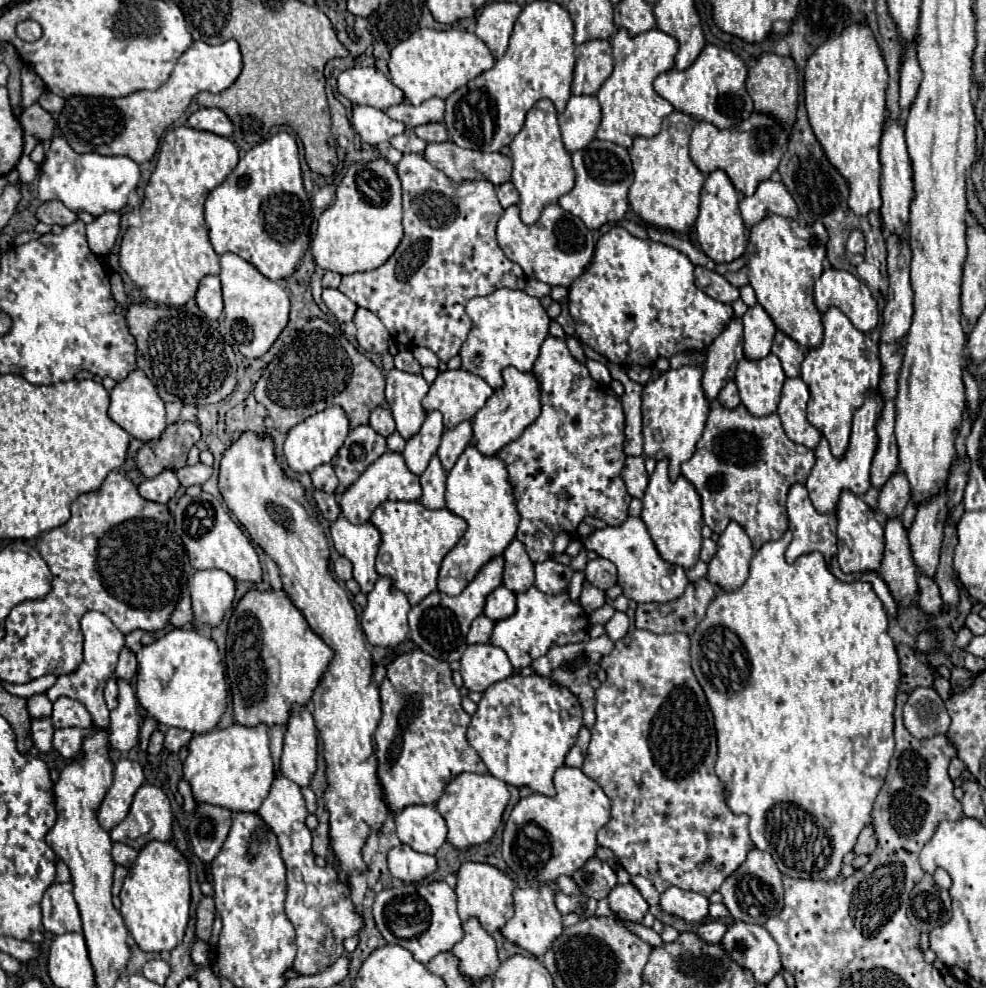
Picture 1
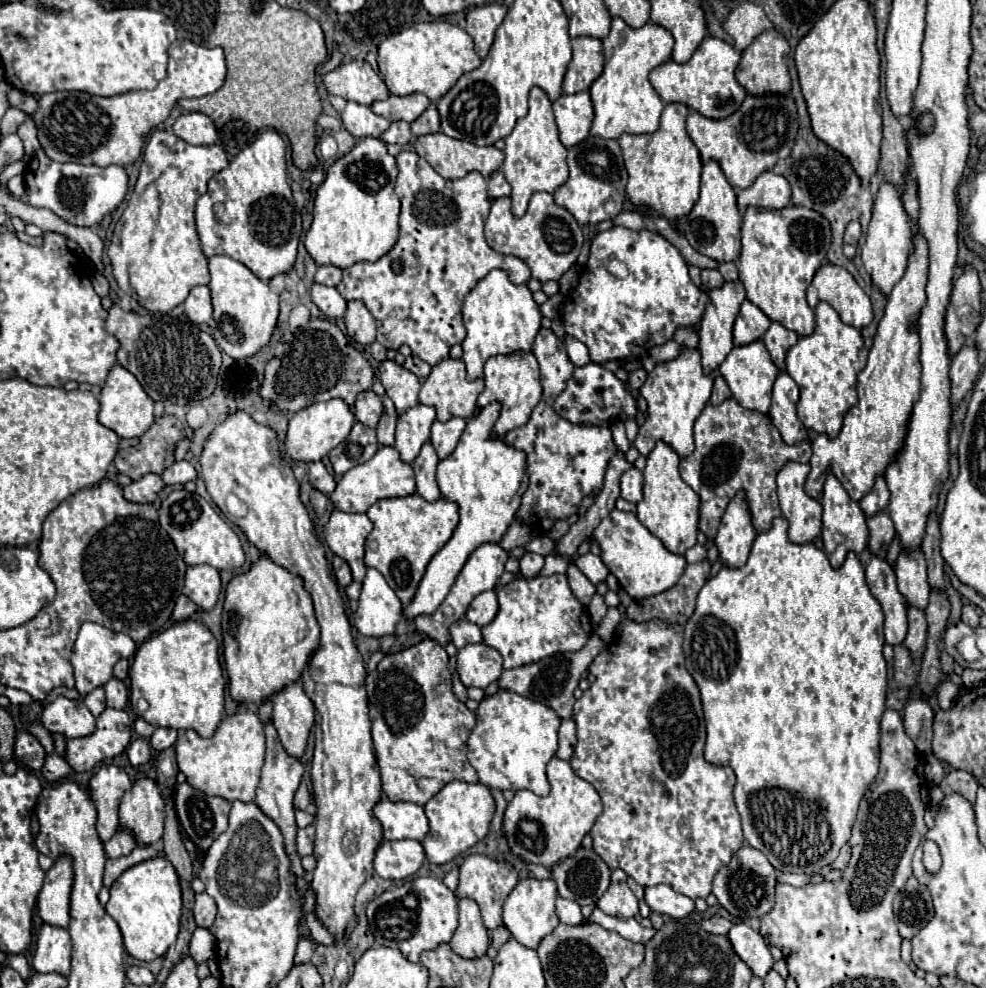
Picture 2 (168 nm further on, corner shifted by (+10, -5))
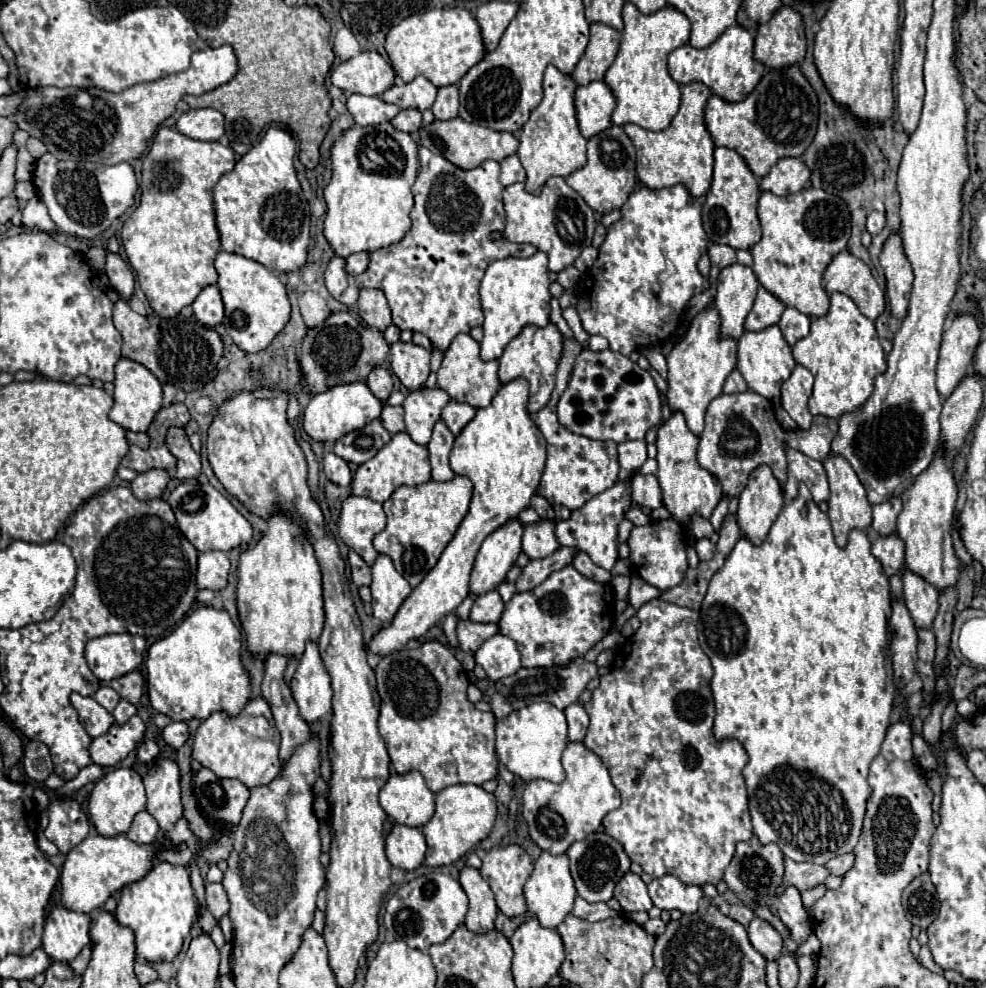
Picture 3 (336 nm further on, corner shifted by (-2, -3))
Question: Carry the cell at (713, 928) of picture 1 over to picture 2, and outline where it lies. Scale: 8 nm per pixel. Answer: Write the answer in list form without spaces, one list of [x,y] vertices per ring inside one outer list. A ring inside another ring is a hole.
[[[713,915],[713,917],[701,921],[701,927],[707,929],[709,933],[715,933],[715,935],[727,935],[729,929],[731,929],[731,925],[733,925],[733,923],[731,923],[729,919],[723,919],[723,917],[719,917],[719,915]]]

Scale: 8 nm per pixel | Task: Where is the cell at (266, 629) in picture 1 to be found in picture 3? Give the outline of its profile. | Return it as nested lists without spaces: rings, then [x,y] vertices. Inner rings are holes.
[[[273,515],[267,521],[267,525],[269,529],[261,537],[261,541],[253,549],[245,549],[241,553],[237,581],[237,611],[243,633],[247,637],[247,651],[253,659],[267,661],[267,655],[273,653],[299,659],[305,651],[305,645],[309,641],[317,641],[323,631],[325,611],[321,595],[321,571],[305,531],[295,521],[291,521],[289,515]]]

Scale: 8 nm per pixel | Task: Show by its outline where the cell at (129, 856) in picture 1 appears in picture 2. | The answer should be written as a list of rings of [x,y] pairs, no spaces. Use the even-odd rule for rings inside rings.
[[[119,829],[107,843],[105,843],[105,851],[111,859],[115,857],[123,857],[129,855],[133,849],[137,847],[137,837],[131,829]]]

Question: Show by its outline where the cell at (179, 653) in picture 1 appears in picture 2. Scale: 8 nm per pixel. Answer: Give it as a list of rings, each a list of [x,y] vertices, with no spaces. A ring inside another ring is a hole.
[[[183,619],[177,625],[171,625],[159,635],[147,639],[135,653],[133,663],[129,667],[131,681],[131,705],[137,709],[137,701],[145,699],[149,703],[147,711],[137,711],[147,723],[155,727],[171,727],[171,729],[195,729],[201,737],[211,737],[217,725],[223,719],[225,711],[225,677],[219,663],[219,643],[215,635],[199,621]]]

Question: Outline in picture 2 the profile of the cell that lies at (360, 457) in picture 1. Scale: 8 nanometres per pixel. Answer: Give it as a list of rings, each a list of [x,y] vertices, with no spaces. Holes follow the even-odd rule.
[[[355,423],[349,437],[345,441],[341,441],[335,449],[331,449],[329,461],[333,465],[333,471],[337,475],[343,475],[345,471],[353,469],[355,465],[369,461],[377,449],[379,449],[379,443],[375,437],[375,429],[371,429],[363,423]]]

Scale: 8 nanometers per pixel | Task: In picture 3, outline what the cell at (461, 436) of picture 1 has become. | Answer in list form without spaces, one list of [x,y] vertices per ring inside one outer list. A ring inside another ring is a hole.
[[[449,401],[447,407],[443,409],[441,413],[441,419],[447,423],[449,431],[453,435],[459,435],[463,431],[463,427],[475,417],[475,409],[467,403],[455,403],[455,401]]]

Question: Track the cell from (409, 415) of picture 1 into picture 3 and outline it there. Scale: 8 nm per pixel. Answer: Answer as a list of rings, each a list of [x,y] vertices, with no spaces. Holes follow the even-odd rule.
[[[413,343],[391,345],[391,369],[407,391],[419,391],[429,377],[431,351]]]

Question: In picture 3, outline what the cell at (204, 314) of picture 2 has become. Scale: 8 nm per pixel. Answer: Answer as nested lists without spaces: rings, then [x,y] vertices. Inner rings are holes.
[[[209,285],[199,293],[199,297],[193,301],[193,313],[197,321],[207,327],[215,327],[223,321],[223,301],[217,285]]]

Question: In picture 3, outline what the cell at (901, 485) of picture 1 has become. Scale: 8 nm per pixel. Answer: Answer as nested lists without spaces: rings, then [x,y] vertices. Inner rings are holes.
[[[897,533],[891,535],[877,535],[877,539],[871,545],[871,553],[881,561],[885,573],[891,577],[903,569],[905,561],[905,545],[897,537]]]

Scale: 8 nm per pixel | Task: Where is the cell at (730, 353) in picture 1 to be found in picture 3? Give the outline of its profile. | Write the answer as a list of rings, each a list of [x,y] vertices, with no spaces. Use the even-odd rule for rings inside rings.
[[[735,263],[719,273],[717,295],[713,305],[721,317],[723,337],[739,339],[745,333],[743,323],[753,307],[757,289],[759,289],[759,281],[753,275],[751,267],[743,267]]]

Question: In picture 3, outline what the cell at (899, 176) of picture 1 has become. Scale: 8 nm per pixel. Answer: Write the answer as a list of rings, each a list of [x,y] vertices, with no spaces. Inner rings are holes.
[[[899,233],[889,235],[879,255],[879,263],[887,279],[887,299],[891,315],[903,319],[909,305],[913,271],[911,263],[907,263],[907,255],[903,255],[903,241],[899,239]]]

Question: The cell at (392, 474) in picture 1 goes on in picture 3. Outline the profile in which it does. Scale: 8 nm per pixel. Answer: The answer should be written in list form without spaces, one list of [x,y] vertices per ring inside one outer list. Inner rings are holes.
[[[397,433],[373,459],[359,465],[351,481],[351,495],[363,495],[363,497],[375,499],[377,503],[383,503],[391,497],[391,493],[397,487],[401,485],[417,487],[427,481],[431,481],[431,465],[427,457],[427,447],[417,445],[407,433]]]

